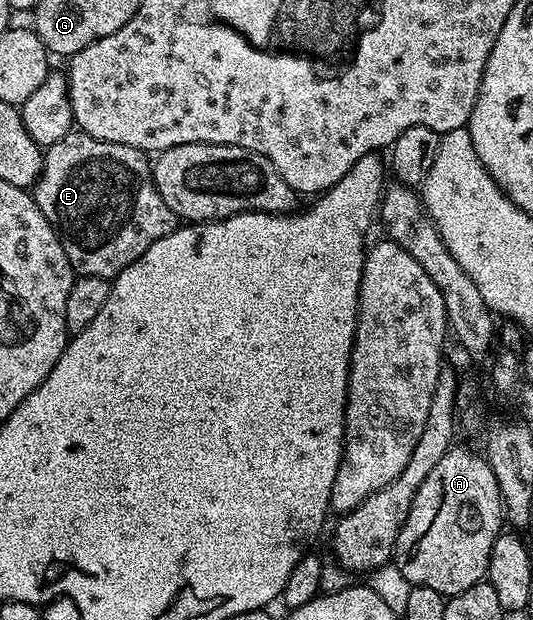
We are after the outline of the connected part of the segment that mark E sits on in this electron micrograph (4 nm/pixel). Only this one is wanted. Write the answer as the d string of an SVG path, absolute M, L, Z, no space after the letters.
M70 132L47 147L41 163L41 174L31 190L37 206L47 216L61 237L63 252L78 275L99 276L110 280L117 277L127 264L139 260L155 240L177 229L179 219L159 196L153 183L153 168L148 153L127 144L111 144L84 132Z

